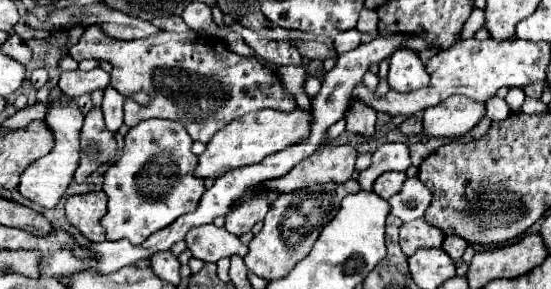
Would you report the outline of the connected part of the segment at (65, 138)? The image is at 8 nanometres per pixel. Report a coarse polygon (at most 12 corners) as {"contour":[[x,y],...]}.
{"contour":[[54,100],[44,124],[54,148],[30,164],[18,192],[54,208],[78,166],[84,114]]}

